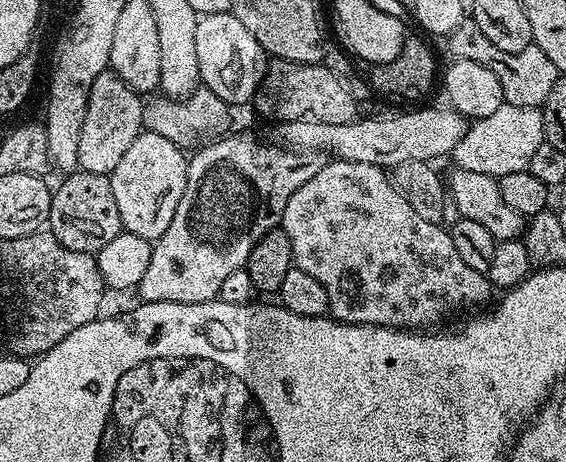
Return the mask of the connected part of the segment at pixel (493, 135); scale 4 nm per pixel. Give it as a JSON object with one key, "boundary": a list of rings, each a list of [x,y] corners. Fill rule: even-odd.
{"boundary":[[[503,103],[490,117],[475,120],[465,130],[462,141],[452,150],[451,158],[461,171],[502,176],[527,171],[531,157],[544,142],[544,112],[538,107],[519,107]]]}

